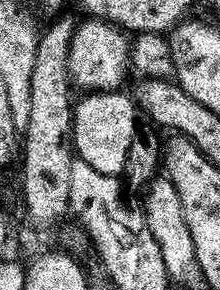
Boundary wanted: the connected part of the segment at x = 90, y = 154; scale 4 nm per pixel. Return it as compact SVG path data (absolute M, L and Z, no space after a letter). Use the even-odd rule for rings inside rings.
M122 90L97 91L84 94L83 100L74 104L75 126L73 128L74 154L93 165L99 173L122 176L125 172L125 161L129 157L129 145L140 130L140 112L134 98L122 95Z

